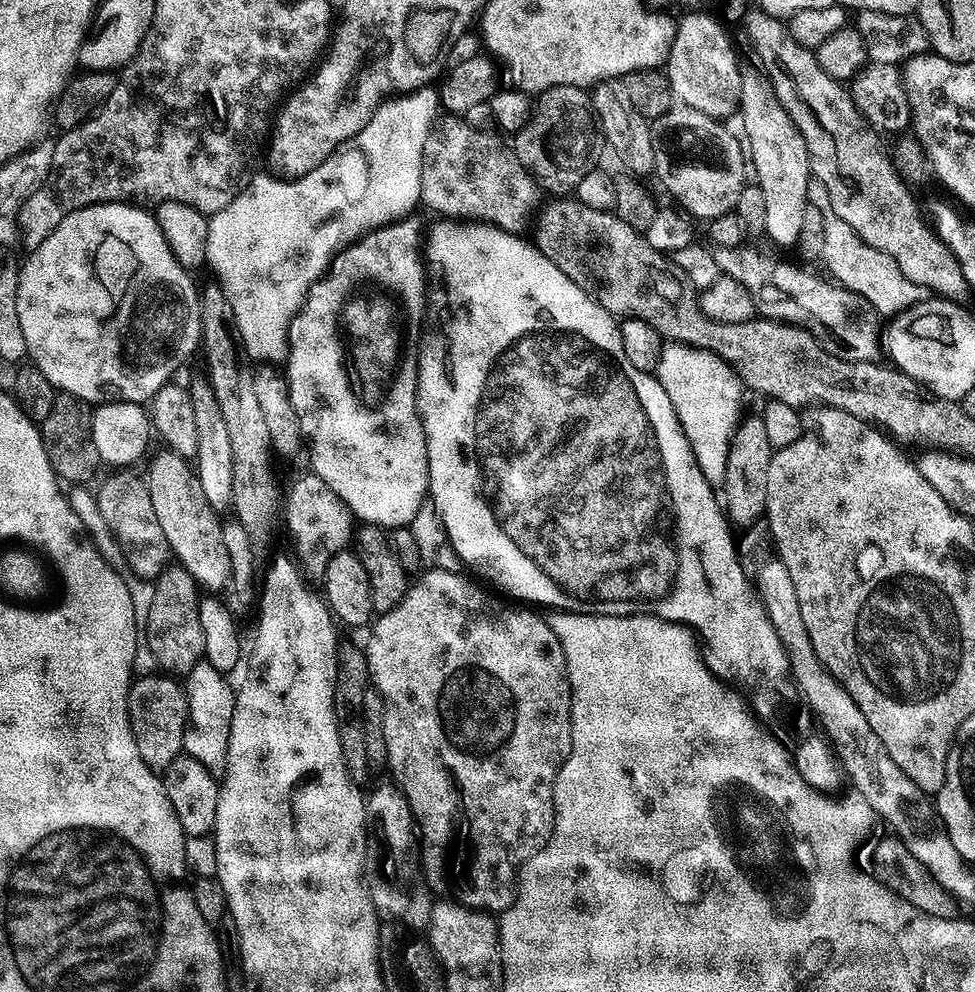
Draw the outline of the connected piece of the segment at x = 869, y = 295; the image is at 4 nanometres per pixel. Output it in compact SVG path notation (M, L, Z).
M809 183L808 202L820 207L825 216L825 244L822 255L824 255L824 264L828 267L827 275L835 283L849 288L854 294L858 294L866 302L870 302L876 315L881 318L897 316L899 312L906 311L910 306L929 299L929 288L918 282L910 282L910 278L906 278L906 274L902 274L902 270L898 270L894 258L890 258L886 254L882 254L882 250L874 250L874 246L862 242L862 238L858 238L858 234L854 234L854 230L850 230L850 226L846 226L846 222L842 222L842 218L838 218L832 205L830 188L816 183Z

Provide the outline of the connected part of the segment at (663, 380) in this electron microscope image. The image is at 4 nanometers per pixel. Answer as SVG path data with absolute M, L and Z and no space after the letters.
M668 342L662 350L654 375L674 406L674 414L690 442L690 450L694 450L694 458L702 474L709 484L723 485L728 441L740 416L738 408L742 385L736 373L712 352Z

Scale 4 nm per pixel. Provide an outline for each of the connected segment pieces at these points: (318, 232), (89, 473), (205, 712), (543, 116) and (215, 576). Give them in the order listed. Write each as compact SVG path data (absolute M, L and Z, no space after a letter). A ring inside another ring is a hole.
M425 86L407 94L393 95L380 101L370 122L366 122L354 138L342 142L306 175L295 178L253 175L252 182L241 190L234 202L220 212L211 213L208 221L207 263L217 272L218 283L225 290L236 290L238 298L246 298L244 304L252 304L252 300L260 298L266 308L272 308L276 321L291 320L298 298L304 298L308 292L308 272L323 273L342 242L393 223L421 203L422 146L426 146L426 138L440 111L440 93L435 87Z
M67 394L57 395L54 410L45 420L39 421L40 437L44 443L46 454L50 458L50 466L61 481L72 486L84 486L97 479L96 471L102 468L98 454L98 446L94 446L92 433L93 409L85 400ZM96 476L96 477L95 477Z
M206 662L196 664L194 670L183 677L184 693L188 699L188 729L184 735L184 752L192 756L214 777L223 777L228 770L230 726L234 718L237 689L228 685L229 677L214 670Z
M573 84L566 86L554 86L535 97L532 105L532 115L528 117L526 126L514 133L514 147L518 162L530 173L541 189L553 188L558 194L564 194L567 190L575 190L578 182L590 174L592 168L597 167L600 156L600 144L602 148L602 133L598 127L598 121L592 110L592 102L589 93L584 88Z
M153 451L147 461L148 497L152 503L152 519L159 528L167 551L178 559L179 567L185 568L196 579L197 585L206 590L223 590L230 578L230 554L226 554L226 542L222 542L222 520L206 502L193 465L176 452Z

